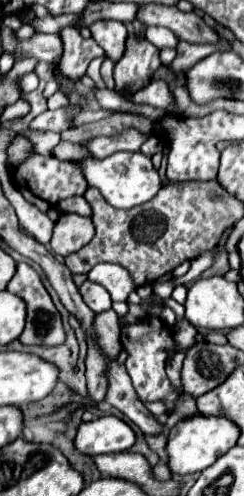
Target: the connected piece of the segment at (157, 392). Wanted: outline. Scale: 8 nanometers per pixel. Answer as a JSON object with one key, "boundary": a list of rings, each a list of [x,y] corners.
{"boundary":[[[146,317],[140,323],[122,327],[122,343],[124,343],[126,351],[128,351],[128,359],[124,361],[124,365],[128,367],[128,375],[132,377],[134,389],[138,393],[138,399],[144,401],[144,403],[152,403],[152,401],[162,399],[162,401],[166,401],[168,415],[170,415],[172,407],[174,407],[174,401],[182,393],[182,389],[174,389],[170,385],[170,381],[166,377],[166,371],[164,371],[168,357],[176,351],[170,327],[166,327],[166,323],[160,321],[158,317]]]}

